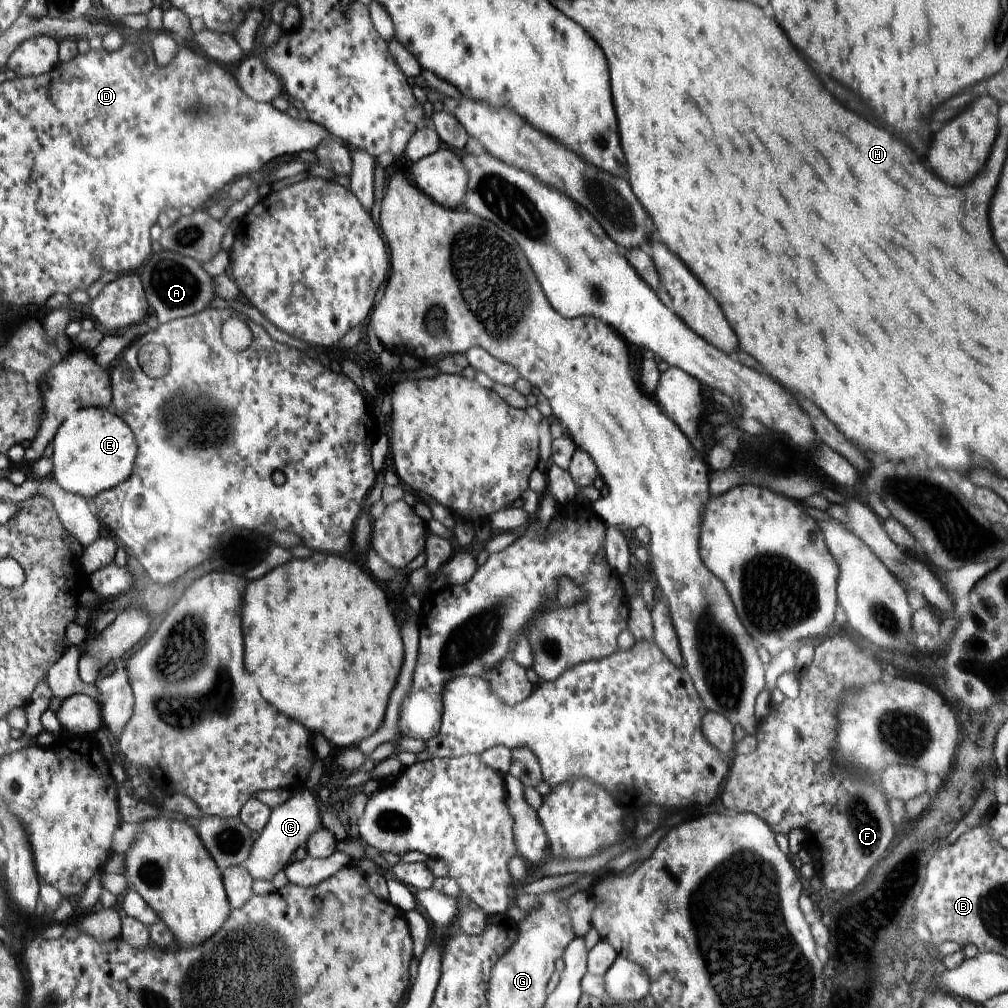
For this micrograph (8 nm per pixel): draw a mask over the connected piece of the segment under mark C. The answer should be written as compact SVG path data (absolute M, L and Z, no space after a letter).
M307 790L297 793L283 804L271 810L271 816L264 831L257 835L252 852L244 863L253 880L272 881L290 862L292 855L322 828L318 808L314 804L312 793Z

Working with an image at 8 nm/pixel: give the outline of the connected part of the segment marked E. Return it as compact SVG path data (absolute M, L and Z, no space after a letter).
M90 406L90 410L80 410L62 430L58 430L58 438L52 442L54 454L52 453L51 478L62 488L62 490L79 494L87 500L96 497L106 490L114 489L133 474L138 458L137 438L129 427L129 424L115 413L112 409L100 406Z

